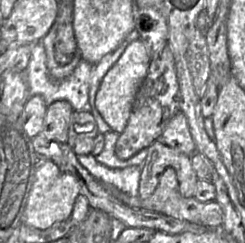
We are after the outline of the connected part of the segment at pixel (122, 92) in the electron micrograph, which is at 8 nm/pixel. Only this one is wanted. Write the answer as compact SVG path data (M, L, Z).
M141 39L132 41L121 57L104 76L98 89L95 106L113 132L121 134L130 117L136 94L149 68L150 57Z

